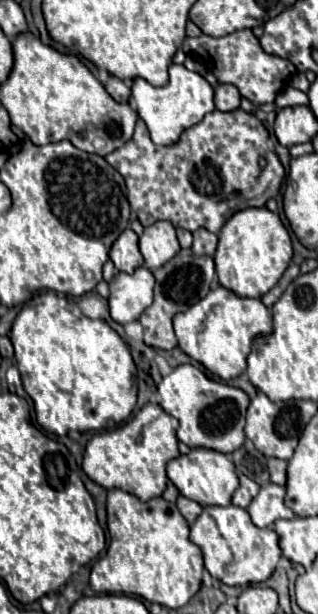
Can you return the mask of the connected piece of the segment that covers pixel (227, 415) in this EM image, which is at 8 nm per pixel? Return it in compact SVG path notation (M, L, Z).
M178 365L158 385L160 407L180 421L178 439L190 449L204 447L220 453L232 453L244 445L244 417L248 409L248 395L242 389L206 377L194 365Z

